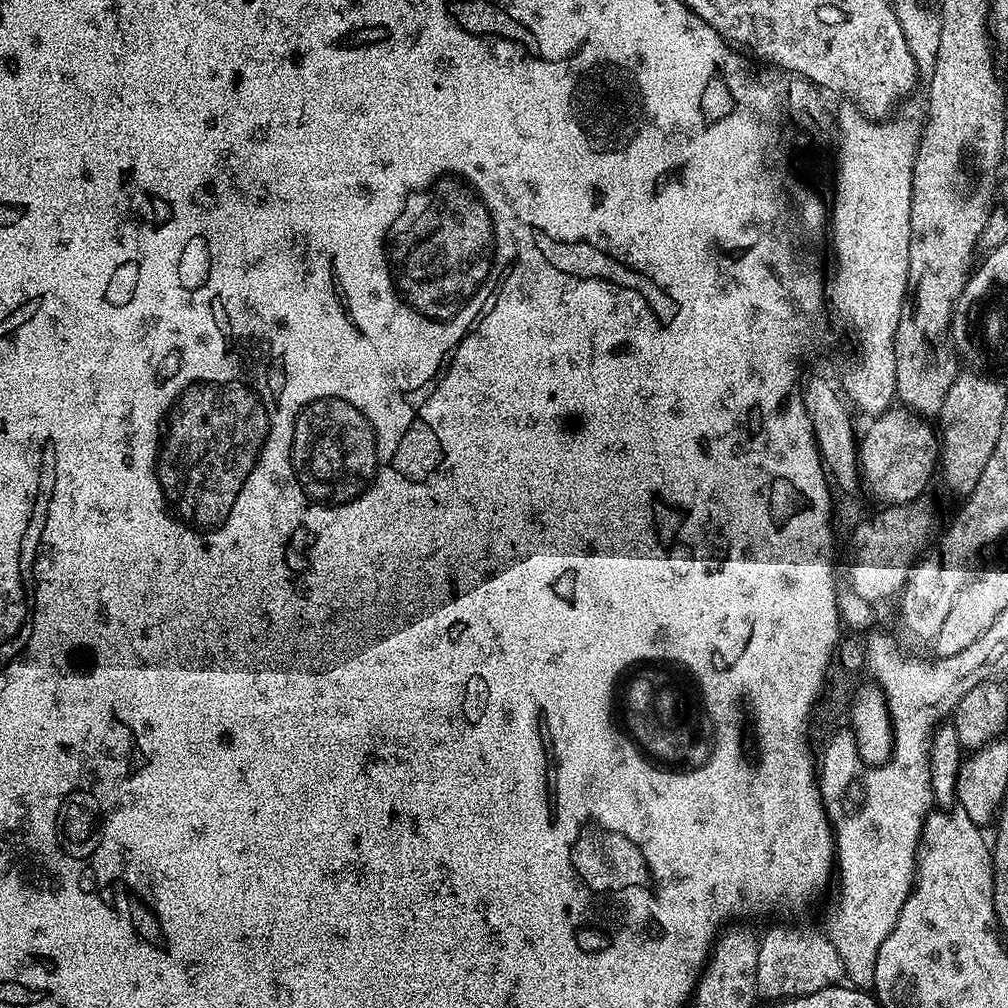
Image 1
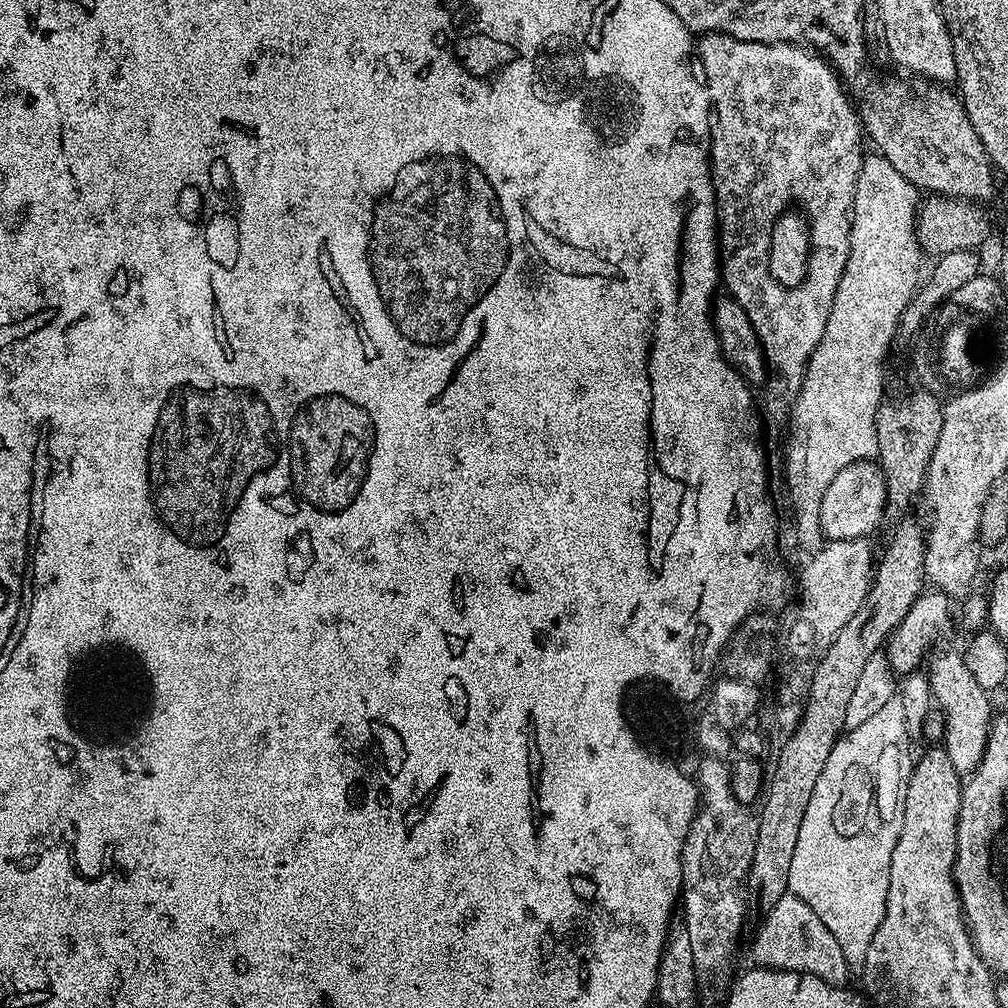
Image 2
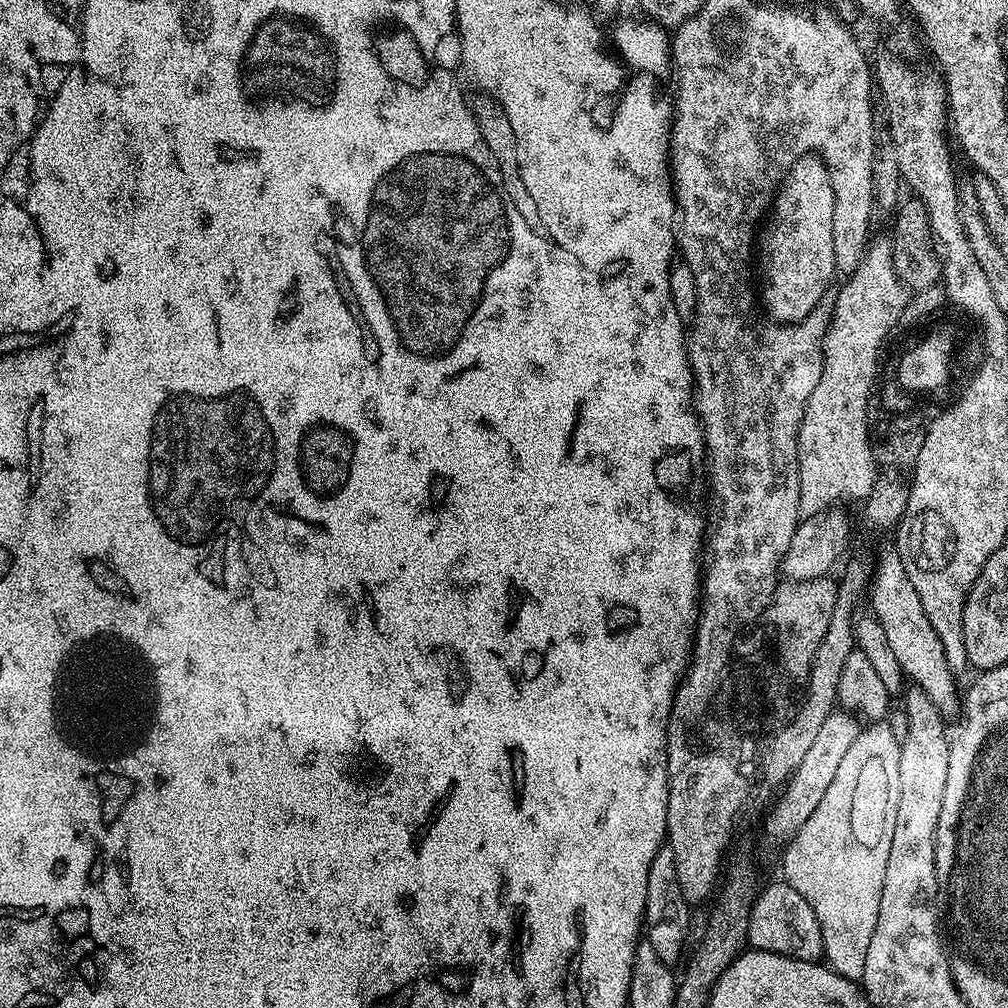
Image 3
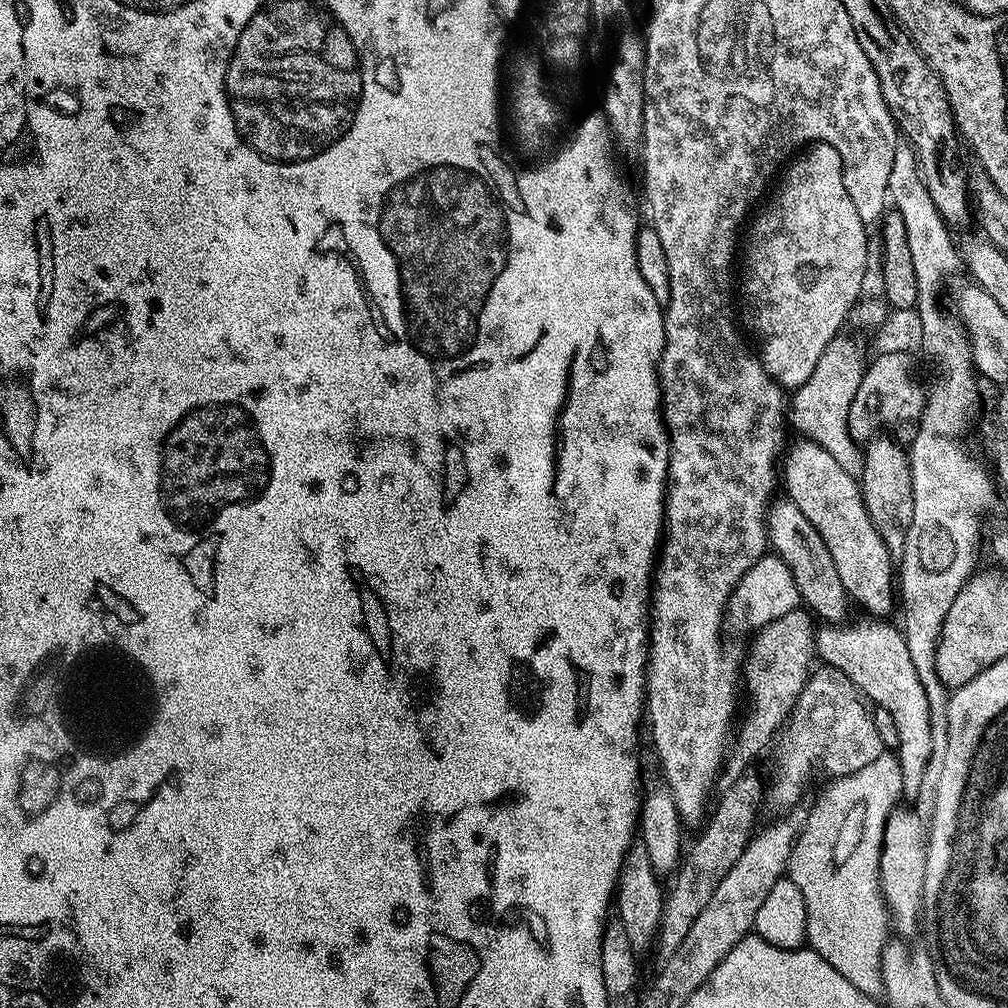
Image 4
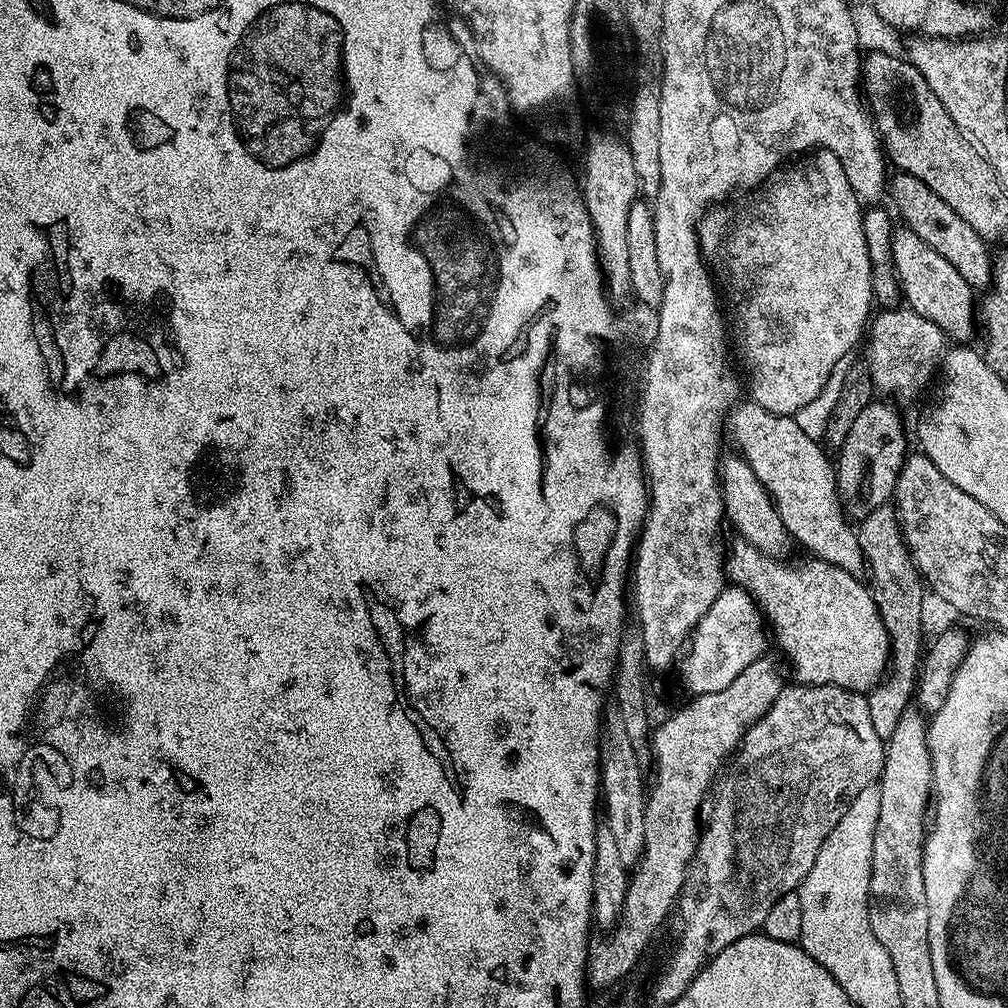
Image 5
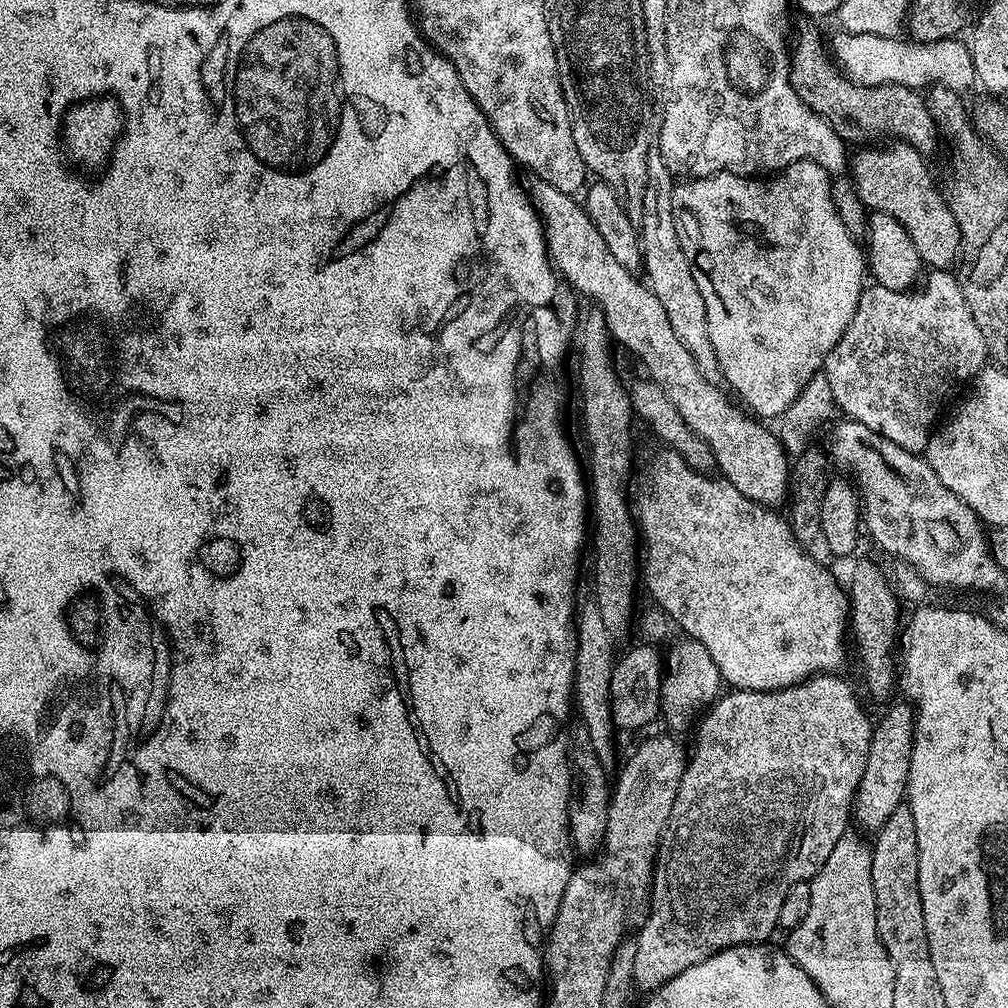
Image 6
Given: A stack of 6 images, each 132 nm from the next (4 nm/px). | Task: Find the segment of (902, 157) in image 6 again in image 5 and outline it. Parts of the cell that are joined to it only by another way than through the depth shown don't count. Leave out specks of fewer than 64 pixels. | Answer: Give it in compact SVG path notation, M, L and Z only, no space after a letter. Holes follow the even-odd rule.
M896 174L890 180L890 196L891 192L891 207L898 216L900 211L904 219L901 221L906 227L914 230L914 234L918 234L926 246L934 246L934 250L938 250L938 254L942 254L942 258L946 258L946 262L950 262L950 266L954 266L954 270L966 278L973 290L989 287L994 279L994 256L988 253L989 245L969 224L962 222L962 218L958 218L958 214L954 214L954 210L950 210L950 206L946 206L946 202L942 202L942 198L938 198L930 186L926 186L926 182L907 174Z

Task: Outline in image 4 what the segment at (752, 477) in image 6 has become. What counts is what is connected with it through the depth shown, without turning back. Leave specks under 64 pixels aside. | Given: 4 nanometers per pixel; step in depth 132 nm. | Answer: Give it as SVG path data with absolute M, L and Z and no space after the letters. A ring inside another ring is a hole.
M796 438L793 444L791 441L787 445L782 456L782 488L783 491L784 488L788 491L787 499L798 506L802 514L810 520L810 525L821 535L849 597L855 603L857 600L868 611L865 613L876 618L887 617L887 612L892 608L892 600L894 604L894 556L888 551L875 529L874 522L871 521L870 514L867 513L857 477L842 470L842 466L838 466L838 462L834 462L834 458L830 458L830 454L822 450L822 446L812 440Z

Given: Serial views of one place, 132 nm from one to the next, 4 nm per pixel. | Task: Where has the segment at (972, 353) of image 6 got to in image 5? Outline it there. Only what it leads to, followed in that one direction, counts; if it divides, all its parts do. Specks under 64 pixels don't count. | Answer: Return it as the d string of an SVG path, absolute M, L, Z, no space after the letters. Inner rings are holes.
M907 306L885 307L883 310L875 313L874 319L871 321L870 327L866 332L866 344L868 340L868 368L866 367L866 375L872 382L872 387L877 393L885 392L888 396L897 396L900 400L912 400L928 383L932 380L932 375L937 375L938 369L942 364L942 357L946 351L946 337L942 329L934 326L934 322L930 322L930 318L922 318L922 314L918 314L913 308Z

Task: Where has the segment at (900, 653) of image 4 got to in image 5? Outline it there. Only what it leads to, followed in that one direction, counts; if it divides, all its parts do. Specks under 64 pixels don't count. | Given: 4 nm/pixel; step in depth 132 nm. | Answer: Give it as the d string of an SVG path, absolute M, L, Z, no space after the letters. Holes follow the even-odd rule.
M736 538L726 552L726 576L737 588L745 588L764 613L774 644L792 663L795 679L801 684L837 684L851 692L867 694L885 679L889 669L889 638L879 616L872 591L860 576L850 574L825 560L807 558L793 564L768 556L741 538Z

